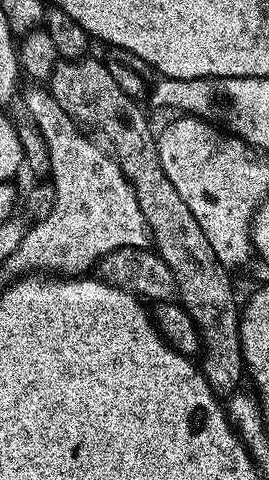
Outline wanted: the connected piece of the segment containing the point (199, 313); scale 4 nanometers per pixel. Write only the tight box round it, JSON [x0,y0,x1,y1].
[46,55,246,395]

